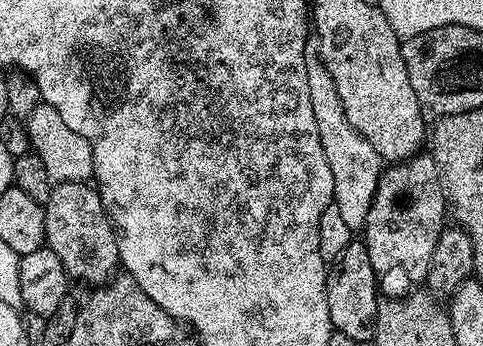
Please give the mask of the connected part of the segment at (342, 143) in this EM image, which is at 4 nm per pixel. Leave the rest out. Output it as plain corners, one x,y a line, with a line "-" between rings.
306,56
307,87
311,95
311,111
315,111
315,123
319,127
319,143
323,143
323,155
327,155
327,167
331,167
333,180
332,204
339,207
339,216
354,231
364,230
367,213
371,211
371,203
375,199
377,184
383,172
383,159
347,123
347,115
343,115
343,103
339,100
339,91
335,91
335,79
331,79
331,71
322,63
320,56

